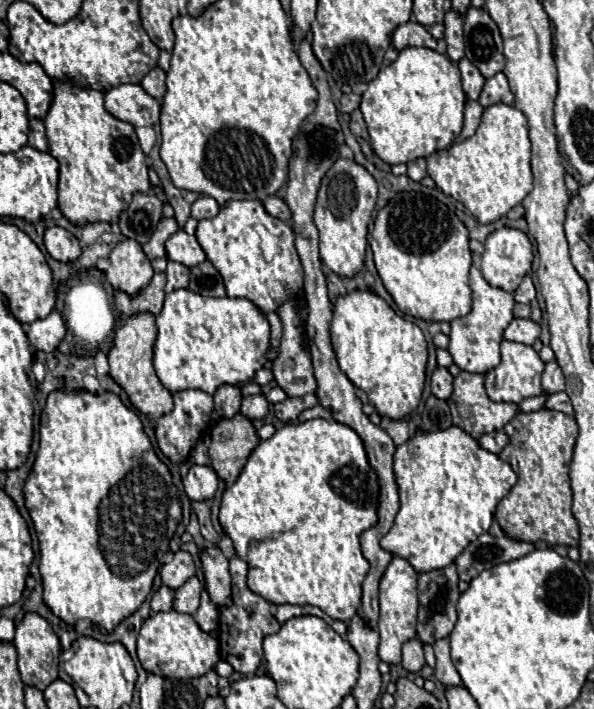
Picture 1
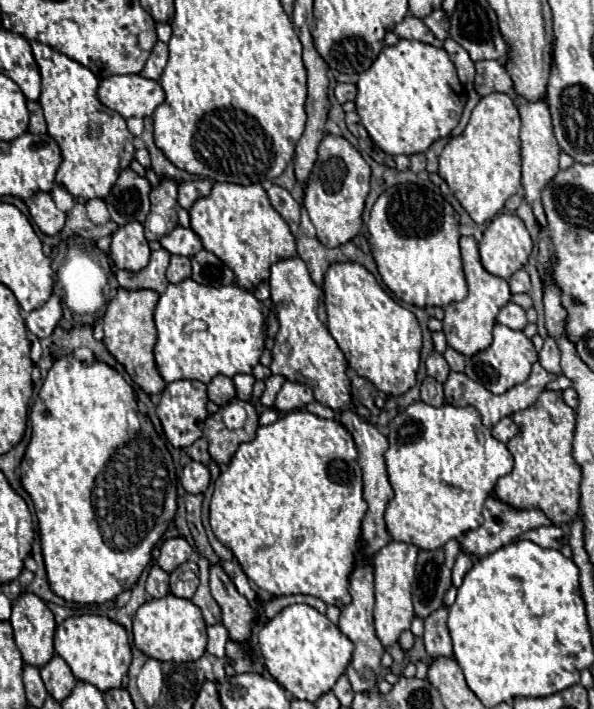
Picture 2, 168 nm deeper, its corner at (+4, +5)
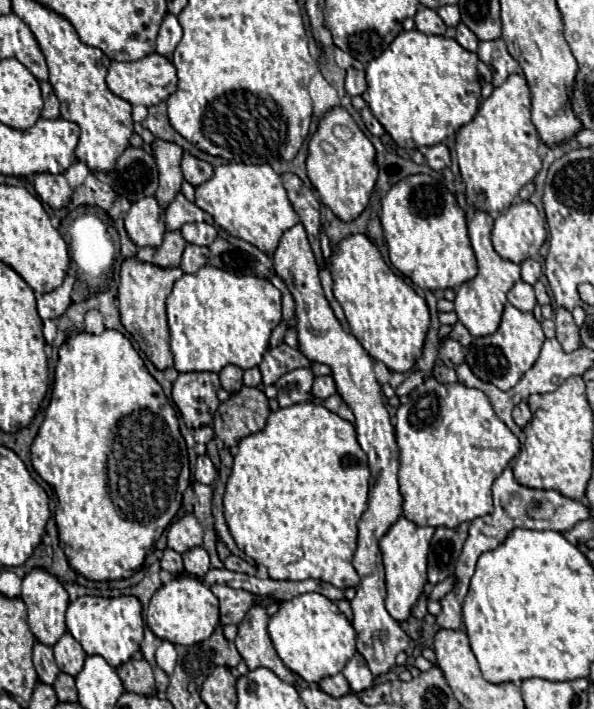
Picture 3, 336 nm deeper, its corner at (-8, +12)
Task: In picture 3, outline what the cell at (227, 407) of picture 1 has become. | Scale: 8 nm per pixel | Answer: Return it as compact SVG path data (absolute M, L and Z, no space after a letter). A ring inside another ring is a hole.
M226 366L220 372L220 384L226 392L238 392L242 388L242 370L238 366Z

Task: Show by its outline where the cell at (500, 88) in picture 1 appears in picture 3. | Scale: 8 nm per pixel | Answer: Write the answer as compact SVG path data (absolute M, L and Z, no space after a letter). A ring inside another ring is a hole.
M502 38L490 40L490 42L480 42L476 54L492 70L494 86L500 86L510 74L522 74L520 64L508 54L506 42Z

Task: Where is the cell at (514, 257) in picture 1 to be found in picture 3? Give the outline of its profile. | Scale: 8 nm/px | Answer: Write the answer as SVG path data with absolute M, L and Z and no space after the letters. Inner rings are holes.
M520 202L510 206L500 214L492 228L494 250L514 264L522 264L528 258L534 258L540 246L546 240L544 222L530 202Z

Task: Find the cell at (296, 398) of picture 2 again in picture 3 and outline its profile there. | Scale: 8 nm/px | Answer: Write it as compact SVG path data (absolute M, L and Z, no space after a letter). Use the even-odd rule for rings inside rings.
M318 376L318 378L314 378L314 384L312 384L310 392L312 392L314 398L324 400L324 398L328 398L336 392L336 384L334 384L332 376Z

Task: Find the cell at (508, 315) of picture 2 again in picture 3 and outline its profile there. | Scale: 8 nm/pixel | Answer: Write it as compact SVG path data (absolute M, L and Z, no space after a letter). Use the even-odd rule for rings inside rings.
M516 282L512 286L512 290L508 292L508 302L518 308L520 312L532 312L536 306L536 298L534 298L534 290L530 284L526 282Z

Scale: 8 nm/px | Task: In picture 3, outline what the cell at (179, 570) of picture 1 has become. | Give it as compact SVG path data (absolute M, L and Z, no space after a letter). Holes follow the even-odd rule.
M184 516L168 528L168 548L184 554L188 548L202 544L202 528L194 516Z

